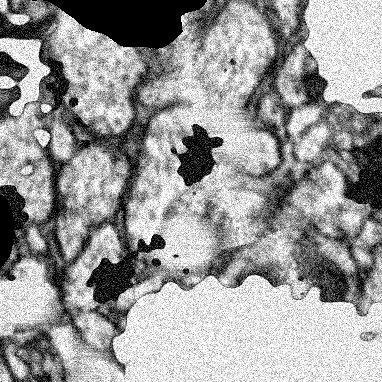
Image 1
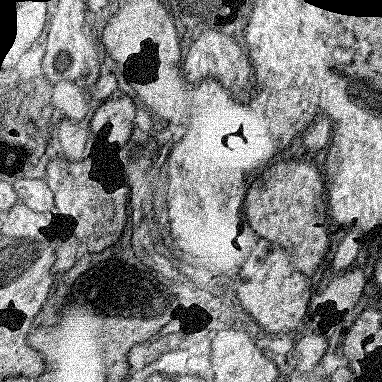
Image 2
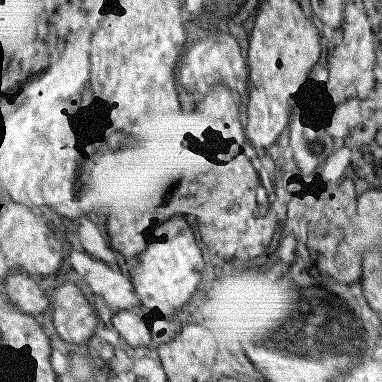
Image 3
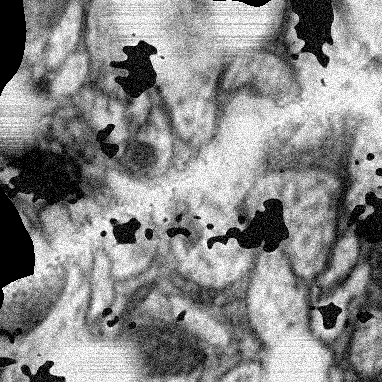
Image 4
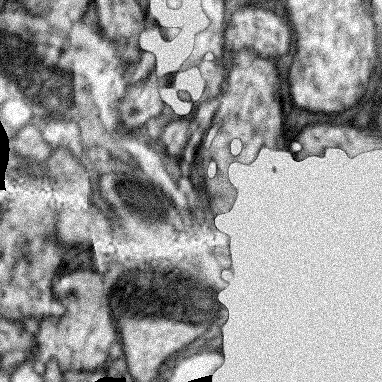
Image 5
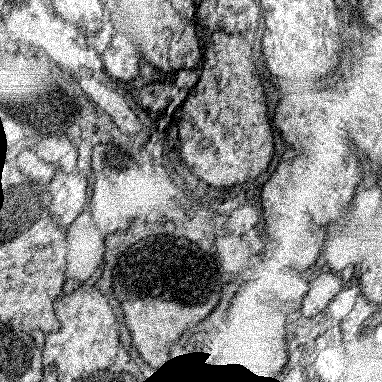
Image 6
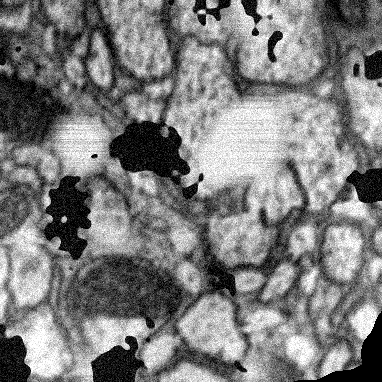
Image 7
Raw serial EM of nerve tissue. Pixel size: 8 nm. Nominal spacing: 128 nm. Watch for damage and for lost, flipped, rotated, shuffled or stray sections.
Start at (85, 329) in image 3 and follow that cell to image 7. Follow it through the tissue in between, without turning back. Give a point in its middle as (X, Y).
(342, 250)

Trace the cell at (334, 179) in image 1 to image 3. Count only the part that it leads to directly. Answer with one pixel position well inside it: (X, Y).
(341, 224)

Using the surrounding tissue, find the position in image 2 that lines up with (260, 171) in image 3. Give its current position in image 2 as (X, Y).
(173, 145)

